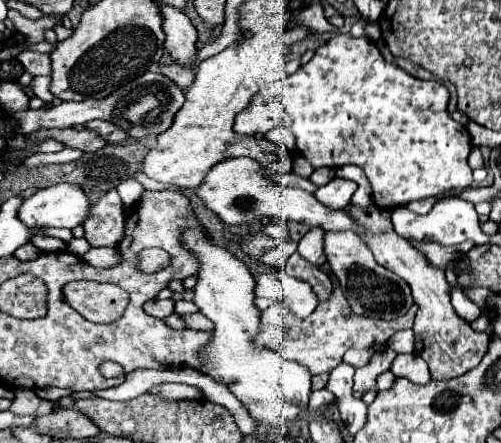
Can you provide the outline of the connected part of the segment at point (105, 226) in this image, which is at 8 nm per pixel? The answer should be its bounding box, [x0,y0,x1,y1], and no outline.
[83,191,125,247]

